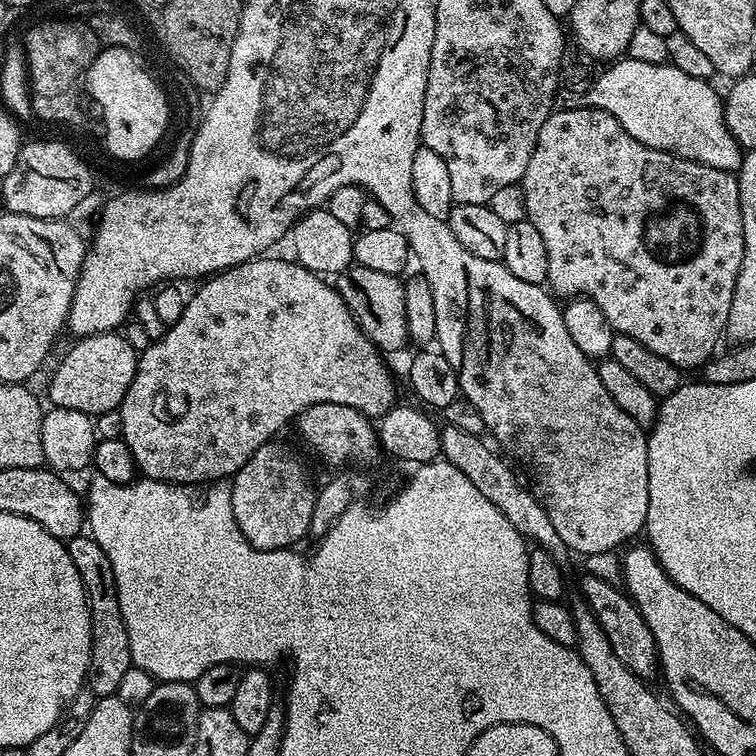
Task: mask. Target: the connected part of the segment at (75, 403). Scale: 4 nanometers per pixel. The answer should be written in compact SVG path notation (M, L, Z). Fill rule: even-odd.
M116 330L82 336L75 343L52 372L52 381L48 384L48 396L53 400L51 403L57 408L82 411L93 418L119 409L126 390L130 390L130 382L134 382L137 352Z

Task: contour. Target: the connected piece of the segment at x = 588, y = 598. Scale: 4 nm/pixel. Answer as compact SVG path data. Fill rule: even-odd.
M589 574L582 576L579 595L584 603L590 606L594 618L598 618L598 626L602 626L606 638L610 638L610 646L614 646L614 654L618 654L618 659L641 680L651 681L651 676L657 675L660 655L656 649L654 634L650 626L646 626L642 614L636 609L636 603L628 597L623 587L617 586L613 581Z

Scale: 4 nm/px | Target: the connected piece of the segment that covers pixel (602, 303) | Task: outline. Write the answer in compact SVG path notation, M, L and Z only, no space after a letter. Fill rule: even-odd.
M587 106L580 108L564 108L554 110L542 122L542 130L538 130L538 142L534 146L534 154L530 154L530 166L526 166L526 174L522 181L526 198L526 219L542 234L542 243L546 246L546 266L548 267L547 287L556 298L575 298L579 295L598 302L602 314L610 322L612 331L635 338L646 346L646 350L654 350L658 358L666 358L666 362L674 362L681 370L699 369L708 363L717 351L716 343L725 335L728 327L728 315L734 298L734 286L738 282L738 274L744 257L744 227L740 213L740 181L726 170L714 170L714 166L699 164L697 160L684 160L672 152L654 150L650 146L642 146L638 138L630 138L626 130L622 130L622 122L614 118L606 110L598 110Z

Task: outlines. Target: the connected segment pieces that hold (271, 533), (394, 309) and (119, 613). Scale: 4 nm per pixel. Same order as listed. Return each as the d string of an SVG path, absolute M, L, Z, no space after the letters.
M277 442L263 444L230 480L230 503L236 528L257 552L291 549L310 530L317 489L308 485L304 468Z
M353 263L352 267L335 277L334 287L350 314L364 331L364 337L381 353L396 352L409 343L406 330L406 294L404 280L394 274L382 274L366 266Z
M81 534L67 541L70 558L74 558L74 566L78 566L78 574L82 578L84 593L88 599L90 610L90 626L92 627L92 653L86 681L87 691L93 696L114 696L118 690L118 682L122 682L126 670L133 668L132 638L126 630L124 609L118 606L118 590L116 589L116 568L110 566L108 552L91 536Z

